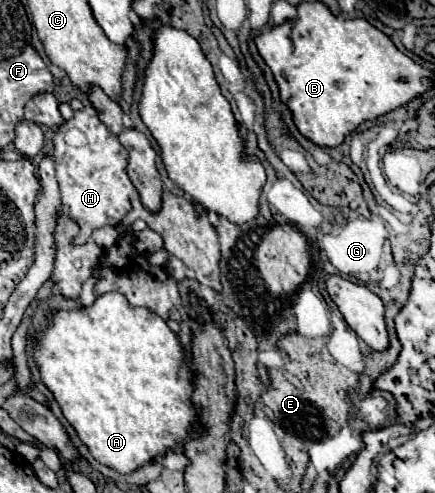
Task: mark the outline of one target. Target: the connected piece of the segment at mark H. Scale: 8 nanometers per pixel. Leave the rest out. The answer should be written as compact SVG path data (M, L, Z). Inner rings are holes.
M85 104L81 110L75 112L75 116L65 122L53 138L55 144L55 164L57 164L57 180L61 188L61 204L79 222L79 238L75 238L75 244L85 244L93 230L101 226L117 226L121 218L131 210L131 194L137 192L133 182L127 176L127 150L121 146L119 138L103 126L103 122L97 116L97 110L91 104ZM77 128L85 134L87 144L85 146L69 146L65 142L65 134Z

